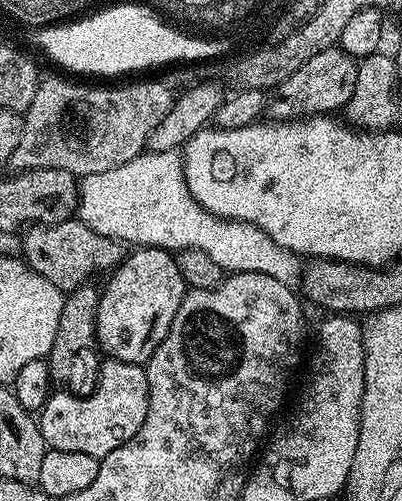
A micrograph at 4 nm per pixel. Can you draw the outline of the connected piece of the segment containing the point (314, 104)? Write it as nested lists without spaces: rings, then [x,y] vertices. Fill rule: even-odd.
[[[338,45],[325,48],[325,52],[317,52],[317,56],[305,60],[293,76],[289,76],[270,95],[265,107],[266,113],[274,121],[290,122],[296,118],[311,118],[317,114],[330,115],[342,111],[353,96],[353,88],[357,86],[357,68],[359,62],[339,49]]]

